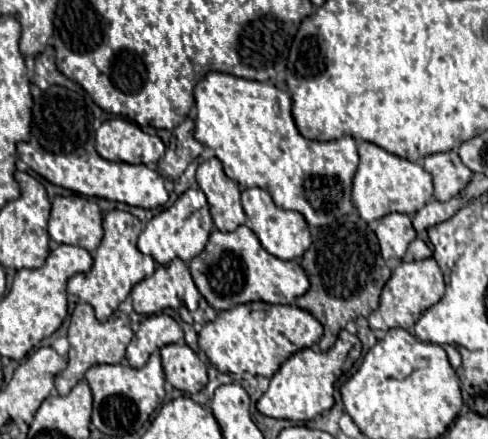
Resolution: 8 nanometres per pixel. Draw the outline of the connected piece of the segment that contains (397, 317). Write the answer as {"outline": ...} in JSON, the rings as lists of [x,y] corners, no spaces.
{"outline":[[[427,258],[423,262],[401,262],[393,270],[389,282],[385,284],[385,288],[381,292],[379,308],[367,318],[369,328],[383,330],[383,332],[387,332],[391,328],[411,330],[415,326],[415,322],[419,320],[419,316],[425,310],[429,310],[431,306],[435,306],[435,302],[439,302],[439,298],[443,298],[443,290],[445,290],[443,274],[433,258]]]}

